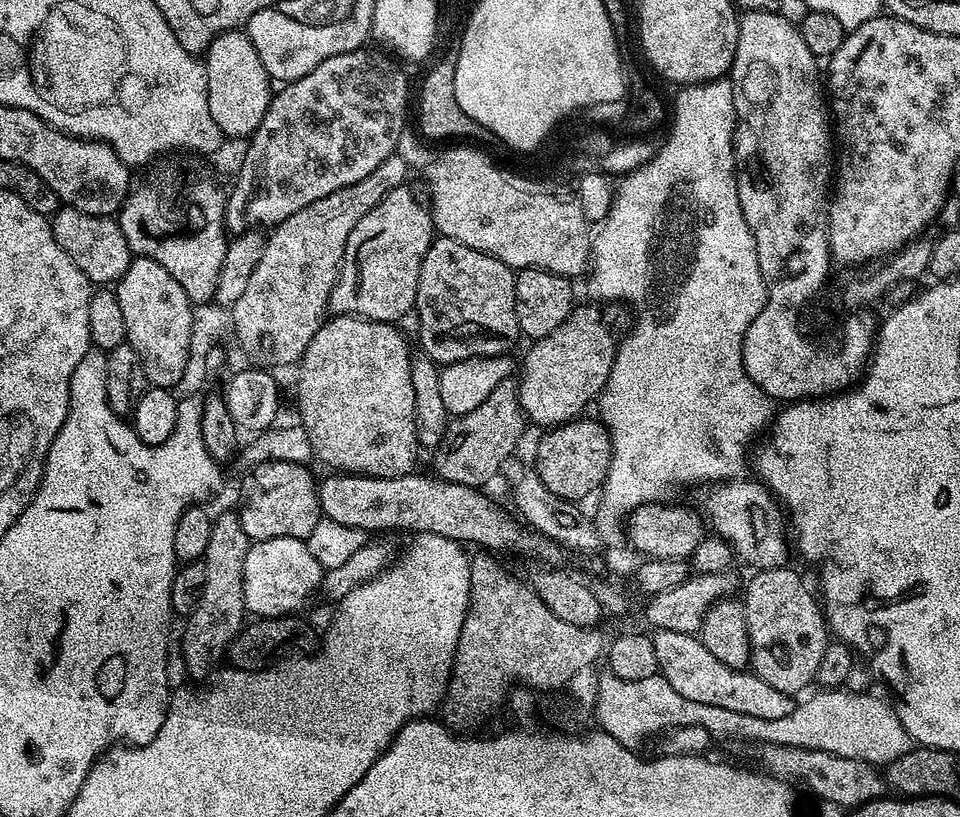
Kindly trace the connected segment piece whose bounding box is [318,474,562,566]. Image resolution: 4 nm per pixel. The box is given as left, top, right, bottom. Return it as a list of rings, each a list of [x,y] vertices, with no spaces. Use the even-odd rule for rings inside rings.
[[[328,474],[318,484],[320,510],[327,519],[342,526],[359,528],[365,534],[388,532],[391,528],[409,528],[409,533],[429,532],[442,538],[459,540],[465,546],[480,544],[481,549],[493,553],[517,552],[532,560],[541,560],[541,565],[559,565],[562,549],[553,540],[529,530],[515,515],[507,516],[490,497],[487,491],[461,484],[452,484],[428,476],[354,476],[351,474]]]

